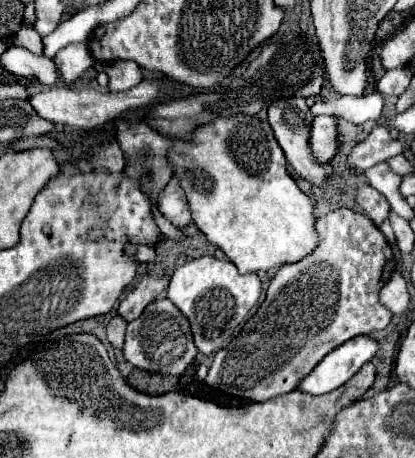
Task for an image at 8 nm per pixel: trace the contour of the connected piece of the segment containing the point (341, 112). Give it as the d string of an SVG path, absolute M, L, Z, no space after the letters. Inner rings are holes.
M371 92L365 96L341 96L337 100L319 100L311 110L313 114L333 114L337 118L349 120L353 124L363 124L367 120L379 120L383 108L383 96Z

